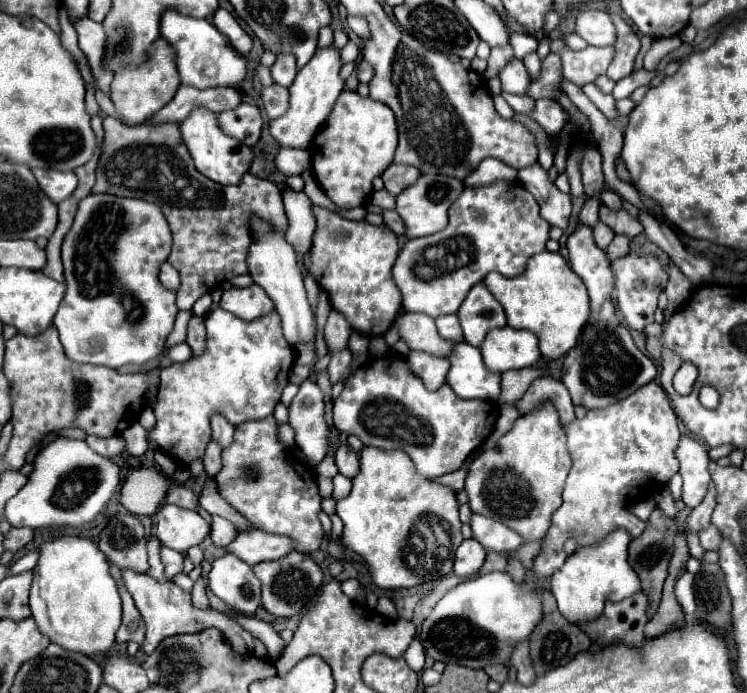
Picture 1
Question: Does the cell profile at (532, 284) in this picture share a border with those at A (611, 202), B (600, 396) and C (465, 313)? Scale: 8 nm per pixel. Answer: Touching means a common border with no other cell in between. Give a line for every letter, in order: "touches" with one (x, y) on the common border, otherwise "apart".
A: apart
B: touches (588, 299)
C: touches (497, 300)

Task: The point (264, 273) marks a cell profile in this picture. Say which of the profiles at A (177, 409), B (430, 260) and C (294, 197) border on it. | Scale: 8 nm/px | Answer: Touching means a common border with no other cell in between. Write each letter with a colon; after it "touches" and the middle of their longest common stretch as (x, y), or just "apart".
A: touches (281, 327)
B: apart
C: touches (290, 243)

